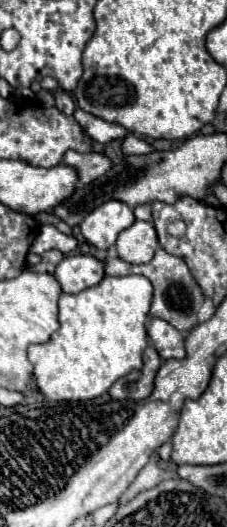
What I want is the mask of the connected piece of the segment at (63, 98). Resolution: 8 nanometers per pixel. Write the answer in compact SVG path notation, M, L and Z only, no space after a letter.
M57 89L53 95L55 95L55 105L57 105L59 111L63 111L67 115L75 113L75 103L73 103L73 99L71 99L69 93L65 93L63 89Z

